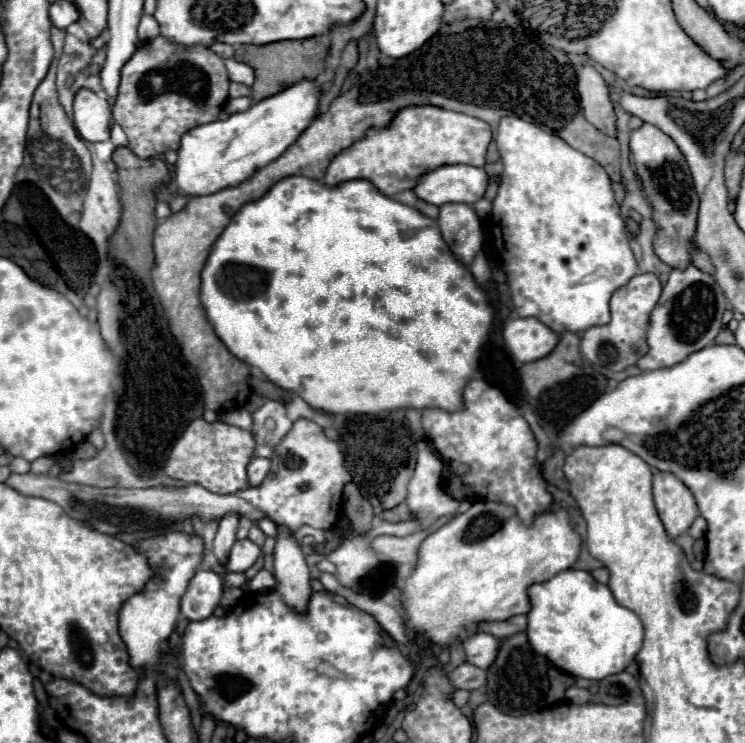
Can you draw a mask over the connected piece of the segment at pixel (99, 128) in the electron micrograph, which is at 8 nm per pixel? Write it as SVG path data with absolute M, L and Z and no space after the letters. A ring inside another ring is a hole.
M80 88L74 98L74 126L88 142L102 142L110 138L112 110L104 96L88 88Z

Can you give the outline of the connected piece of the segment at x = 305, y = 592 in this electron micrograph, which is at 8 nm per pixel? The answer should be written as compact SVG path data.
M278 524L276 544L274 544L274 576L278 580L278 592L284 602L302 612L306 610L310 598L310 572L306 556L300 548L300 542L294 538L294 532Z

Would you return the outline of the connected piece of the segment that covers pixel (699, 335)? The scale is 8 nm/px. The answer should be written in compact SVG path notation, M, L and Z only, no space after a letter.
M694 266L686 270L672 270L662 290L662 296L650 314L646 334L648 352L636 362L636 366L640 370L670 368L674 364L680 364L692 352L710 346L722 328L720 320L724 310L726 310L726 298L722 294L722 288L710 274L704 274Z

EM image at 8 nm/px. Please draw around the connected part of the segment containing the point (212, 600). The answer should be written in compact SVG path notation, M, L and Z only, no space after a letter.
M198 570L182 596L180 612L189 621L204 620L220 604L220 596L222 578L212 570Z

